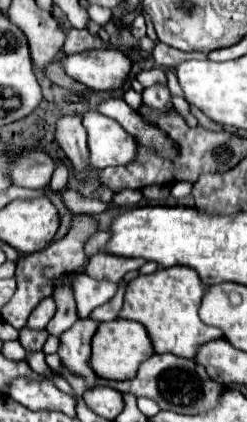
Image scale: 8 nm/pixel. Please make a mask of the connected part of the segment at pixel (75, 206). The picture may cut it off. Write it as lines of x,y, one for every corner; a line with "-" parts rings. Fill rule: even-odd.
63,189
63,191
61,191
61,199
63,199
63,205
65,205
71,213
99,214
108,209
107,204
102,203
98,199
83,197
81,193
77,193
77,191
73,191
73,189

